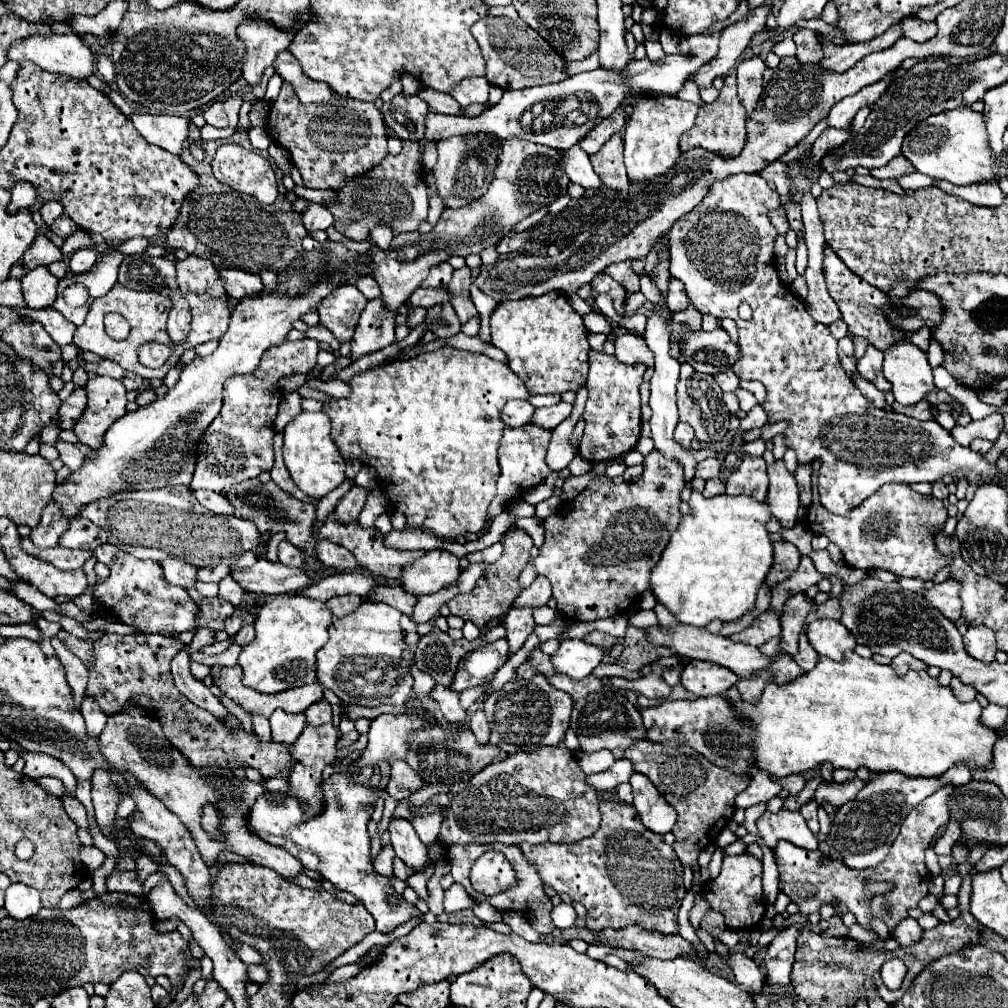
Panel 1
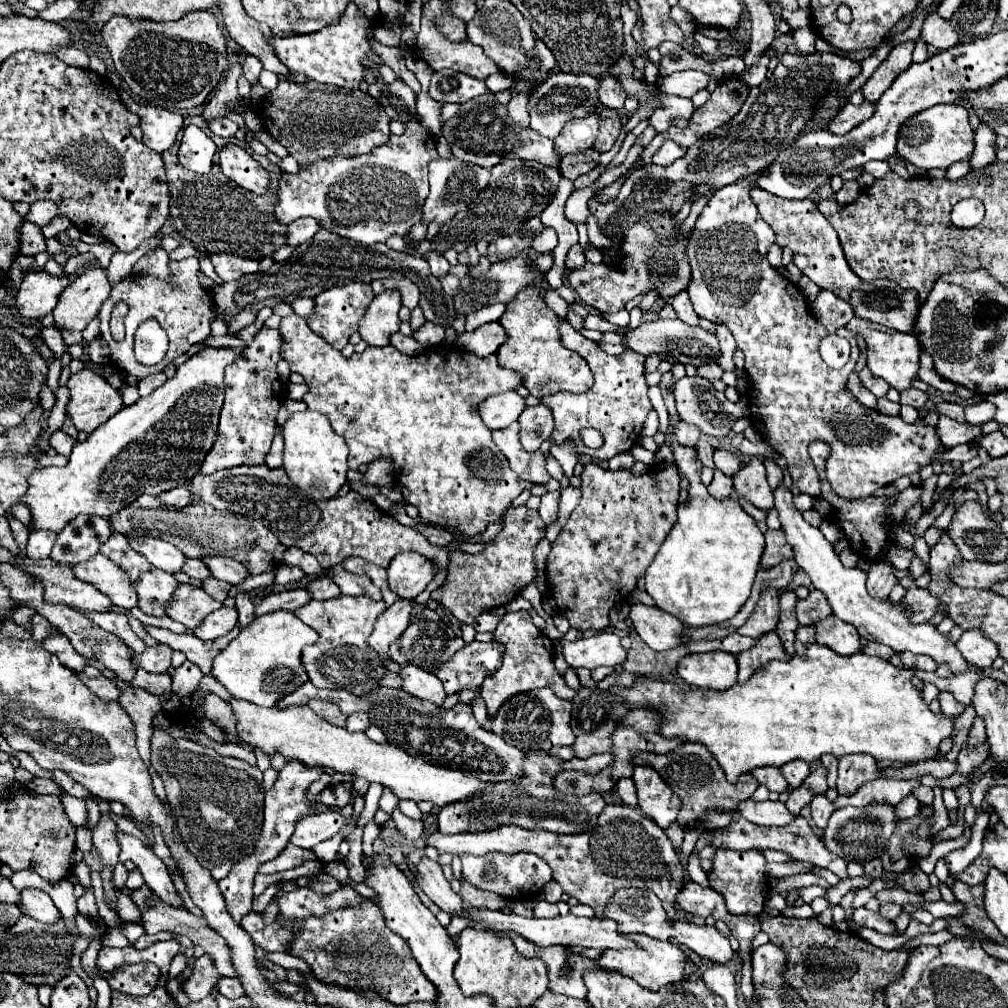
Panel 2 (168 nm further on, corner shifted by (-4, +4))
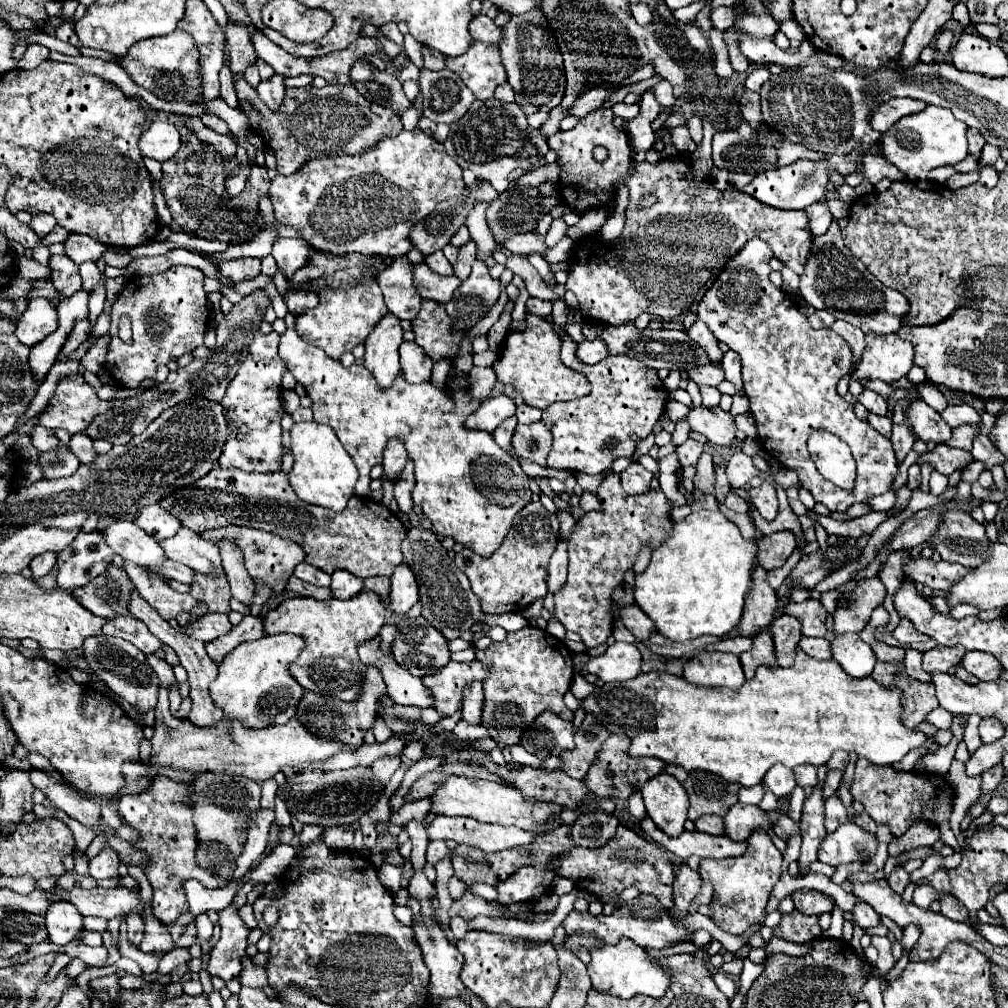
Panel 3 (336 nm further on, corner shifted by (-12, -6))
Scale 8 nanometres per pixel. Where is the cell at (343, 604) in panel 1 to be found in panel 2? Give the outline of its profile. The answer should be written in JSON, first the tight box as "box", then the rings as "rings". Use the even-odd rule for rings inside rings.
{"box":[307,575,341,601],"rings":[[[327,575],[311,581],[311,583],[307,585],[307,589],[309,589],[311,597],[317,599],[317,601],[329,601],[329,599],[337,599],[337,597],[341,595],[341,589],[339,589],[339,587],[335,585],[335,581],[333,581],[331,577],[327,577]]]}

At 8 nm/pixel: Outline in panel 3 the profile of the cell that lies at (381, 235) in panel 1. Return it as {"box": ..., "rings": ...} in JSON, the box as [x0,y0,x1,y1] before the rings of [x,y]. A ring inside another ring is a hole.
{"box":[377,257,421,319],"rings":[[[397,257],[393,267],[389,267],[387,271],[381,273],[381,277],[377,277],[377,285],[383,291],[387,309],[399,317],[399,319],[413,319],[419,313],[421,307],[421,297],[417,293],[417,289],[413,287],[411,281],[411,263],[407,257]]]}

